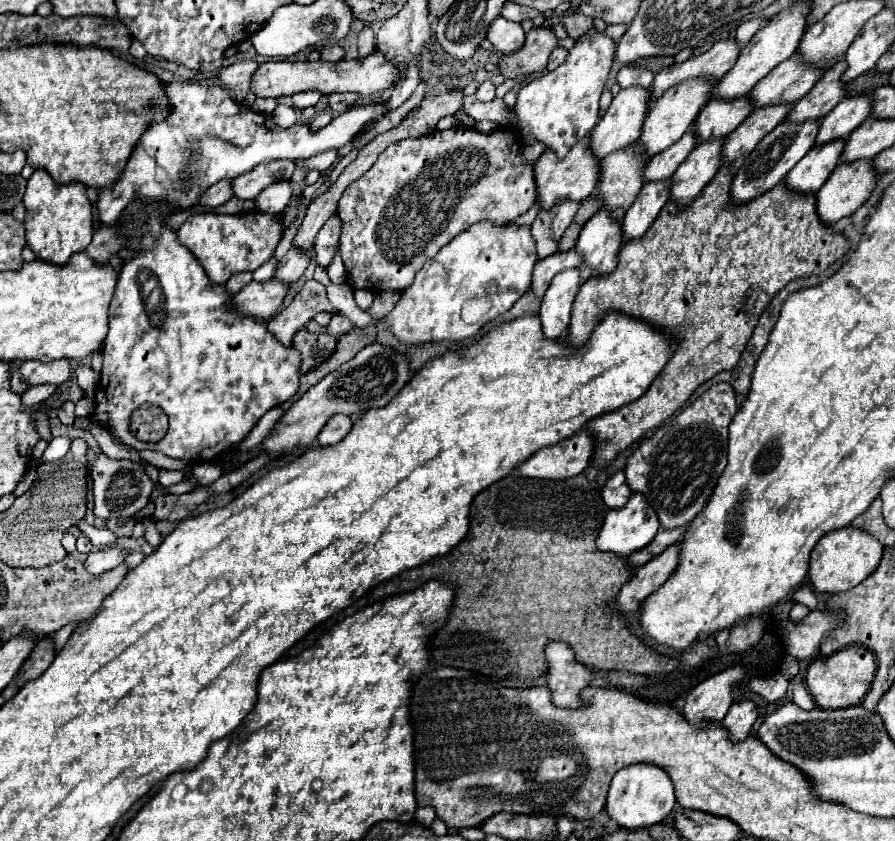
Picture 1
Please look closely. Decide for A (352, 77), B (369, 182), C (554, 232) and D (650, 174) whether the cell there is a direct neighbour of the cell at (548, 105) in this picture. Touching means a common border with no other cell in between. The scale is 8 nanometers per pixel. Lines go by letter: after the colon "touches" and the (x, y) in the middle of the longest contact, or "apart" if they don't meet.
A: apart
B: touches (517, 133)
C: apart
D: apart

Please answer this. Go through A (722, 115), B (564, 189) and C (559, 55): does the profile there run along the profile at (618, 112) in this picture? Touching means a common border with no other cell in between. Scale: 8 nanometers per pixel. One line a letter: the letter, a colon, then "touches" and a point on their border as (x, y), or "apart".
A: apart
B: touches (590, 151)
C: apart

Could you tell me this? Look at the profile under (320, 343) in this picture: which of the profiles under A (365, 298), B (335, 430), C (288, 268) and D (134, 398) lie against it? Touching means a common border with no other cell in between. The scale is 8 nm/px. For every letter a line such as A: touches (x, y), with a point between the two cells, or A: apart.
A: apart
B: apart
C: apart
D: touches (300, 357)

